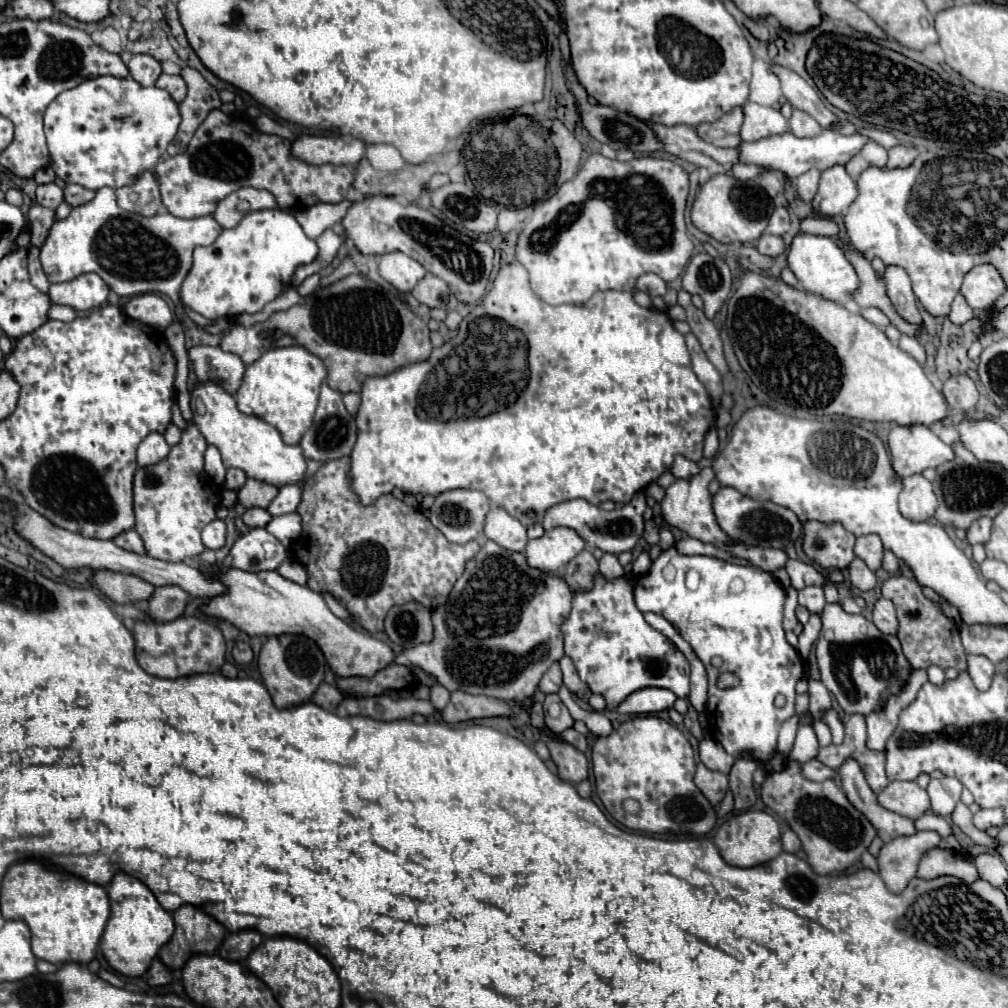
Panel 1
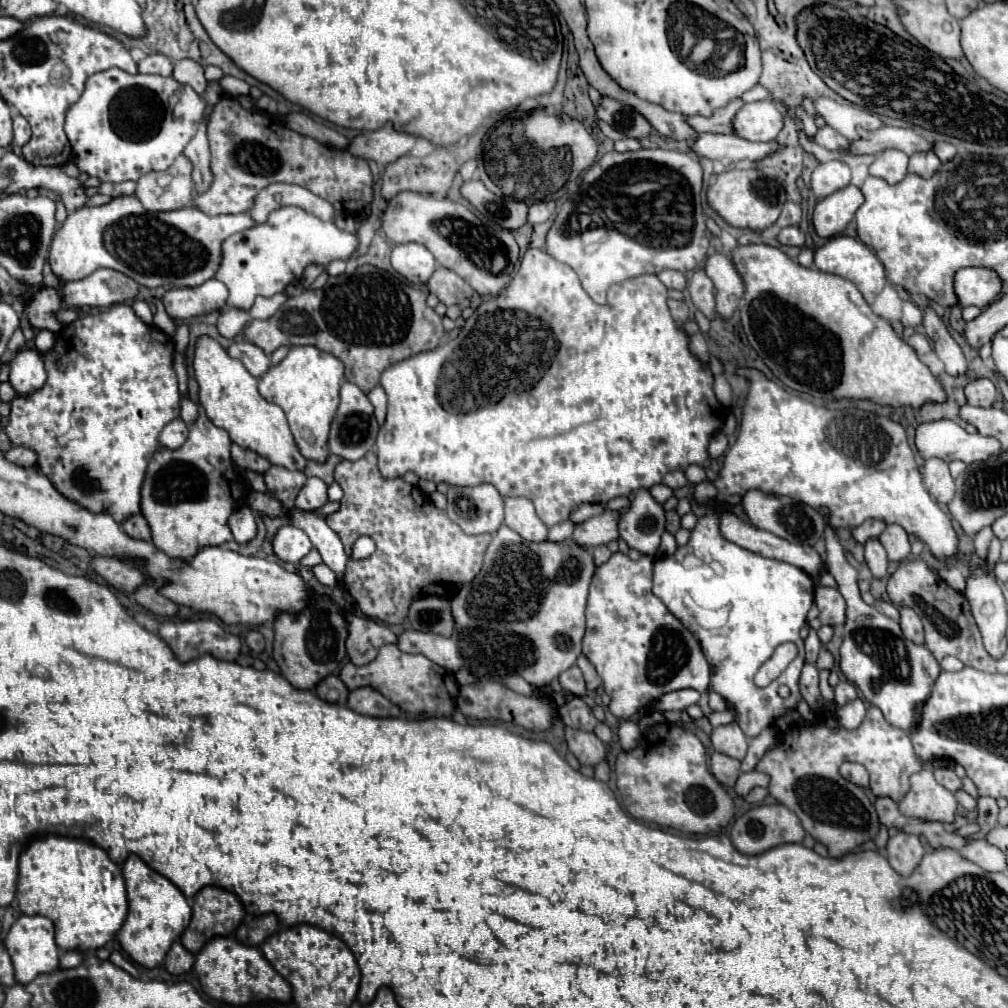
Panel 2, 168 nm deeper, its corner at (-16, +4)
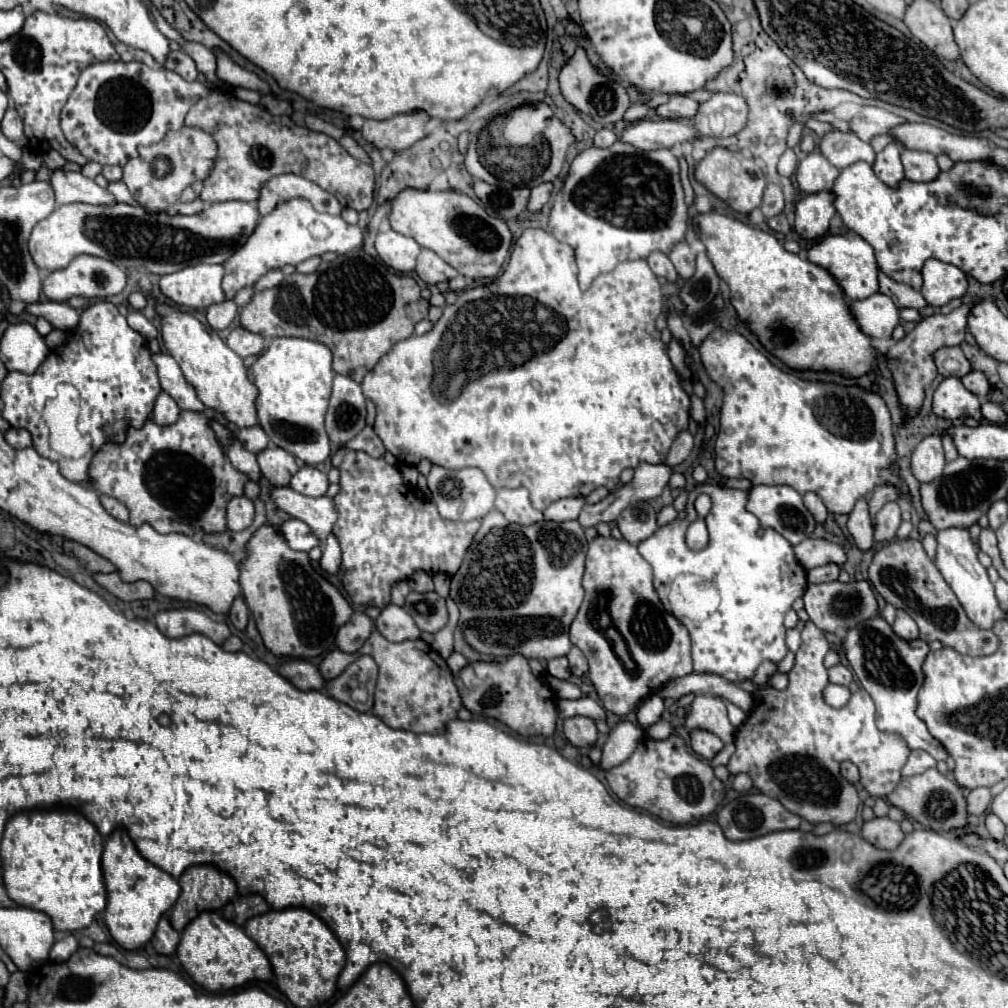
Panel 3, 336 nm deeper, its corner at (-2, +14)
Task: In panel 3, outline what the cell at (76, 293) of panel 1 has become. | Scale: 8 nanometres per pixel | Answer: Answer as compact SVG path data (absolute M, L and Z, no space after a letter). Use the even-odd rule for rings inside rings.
M88 254L76 256L66 268L50 272L46 276L46 280L42 282L42 290L44 290L46 298L52 302L68 302L72 296L104 300L104 298L110 298L110 296L122 292L124 286L126 286L126 272L122 268L118 268L114 262L110 262L106 258L88 256Z

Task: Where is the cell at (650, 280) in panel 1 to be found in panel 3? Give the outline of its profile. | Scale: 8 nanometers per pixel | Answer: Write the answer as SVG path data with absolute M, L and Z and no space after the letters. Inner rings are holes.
M654 252L648 256L648 266L652 268L652 272L660 278L666 278L668 282L676 284L678 282L678 272L674 268L674 264L670 262L670 258L662 252Z

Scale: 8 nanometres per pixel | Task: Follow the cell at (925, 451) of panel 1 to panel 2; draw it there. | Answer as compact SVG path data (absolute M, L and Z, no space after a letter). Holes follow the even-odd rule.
M934 420L918 424L916 448L924 460L962 460L964 464L982 462L988 456L1002 452L998 440L980 434L968 434L962 426L952 420Z

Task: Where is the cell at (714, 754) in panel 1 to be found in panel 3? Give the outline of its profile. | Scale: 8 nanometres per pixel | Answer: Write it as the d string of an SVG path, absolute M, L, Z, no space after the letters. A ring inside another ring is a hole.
M698 694L692 700L690 714L686 716L684 726L688 730L692 730L692 728L710 730L722 742L732 742L734 740L734 726L730 724L728 714L726 714L726 702L718 696Z

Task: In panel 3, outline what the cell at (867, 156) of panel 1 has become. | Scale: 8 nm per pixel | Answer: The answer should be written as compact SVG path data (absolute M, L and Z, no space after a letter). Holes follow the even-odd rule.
M888 144L882 152L878 152L872 168L876 176L888 186L898 186L898 182L904 180L904 166L902 166L900 150L896 144Z

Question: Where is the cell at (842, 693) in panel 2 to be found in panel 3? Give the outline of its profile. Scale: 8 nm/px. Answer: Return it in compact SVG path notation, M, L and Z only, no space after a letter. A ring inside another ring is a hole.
M836 664L836 666L832 666L828 672L830 672L830 682L832 682L832 684L848 686L848 684L852 682L852 678L854 678L854 672L852 672L848 666L844 666L844 664Z

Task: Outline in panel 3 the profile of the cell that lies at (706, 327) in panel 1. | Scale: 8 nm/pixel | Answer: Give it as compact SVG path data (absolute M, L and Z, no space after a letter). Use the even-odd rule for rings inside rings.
M686 240L678 242L678 244L674 246L674 250L670 250L668 256L670 256L672 264L676 266L676 270L678 270L678 274L680 274L682 280L688 280L688 278L694 274L696 256L692 254L692 250L690 250L690 246L688 246Z

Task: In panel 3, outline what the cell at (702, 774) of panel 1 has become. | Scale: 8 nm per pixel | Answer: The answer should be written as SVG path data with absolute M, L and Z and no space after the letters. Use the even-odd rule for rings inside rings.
M696 728L696 730L690 732L690 746L692 746L692 750L694 750L698 756L702 756L702 758L706 758L706 760L712 760L714 754L722 750L724 742L722 742L716 734L712 734L712 732L708 732L708 730Z

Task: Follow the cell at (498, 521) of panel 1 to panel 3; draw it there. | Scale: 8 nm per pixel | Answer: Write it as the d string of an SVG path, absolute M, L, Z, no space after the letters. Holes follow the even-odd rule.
M500 488L496 494L496 508L504 514L506 520L516 524L528 526L544 520L544 514L532 506L526 488Z

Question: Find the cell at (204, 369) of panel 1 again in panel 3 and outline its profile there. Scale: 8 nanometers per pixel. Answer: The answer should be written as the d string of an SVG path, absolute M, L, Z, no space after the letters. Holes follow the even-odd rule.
M242 326L234 328L226 340L226 344L240 356L240 358L246 358L246 356L252 356L252 354L260 354L268 340L262 336L262 334L254 334Z

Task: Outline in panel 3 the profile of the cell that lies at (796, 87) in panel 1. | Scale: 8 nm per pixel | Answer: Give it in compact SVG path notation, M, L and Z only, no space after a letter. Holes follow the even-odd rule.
M864 106L864 110L850 120L850 130L864 142L870 142L874 136L890 134L890 130L900 124L906 124L906 118L896 116L884 108Z

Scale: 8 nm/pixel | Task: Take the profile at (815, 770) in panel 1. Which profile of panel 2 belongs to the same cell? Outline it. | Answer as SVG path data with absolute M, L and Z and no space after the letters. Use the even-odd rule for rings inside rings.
M844 762L844 764L840 766L840 774L842 774L846 780L854 782L856 786L862 786L862 788L868 786L868 772L866 772L866 768L864 768L862 764Z

